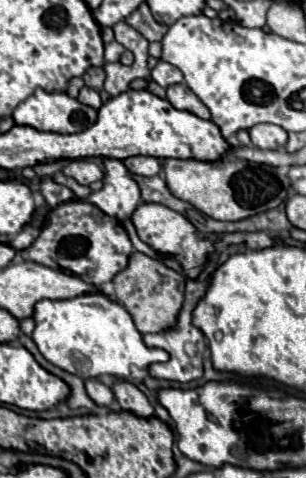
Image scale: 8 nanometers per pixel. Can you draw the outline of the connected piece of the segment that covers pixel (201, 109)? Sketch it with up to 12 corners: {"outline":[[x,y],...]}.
{"outline":[[186,83],[170,85],[166,99],[176,107],[210,119],[206,105],[186,89]]}

